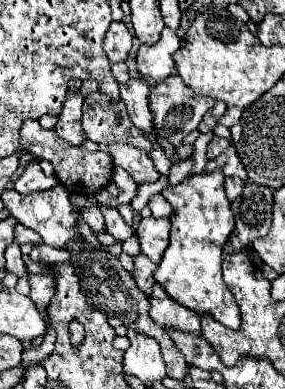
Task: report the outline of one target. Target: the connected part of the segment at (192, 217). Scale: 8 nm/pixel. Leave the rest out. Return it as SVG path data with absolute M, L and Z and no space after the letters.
M219 169L211 173L189 175L175 187L163 191L163 197L175 207L171 221L171 239L165 249L161 263L155 269L155 281L175 299L177 303L197 313L209 313L213 319L229 329L239 329L241 317L231 289L223 283L221 255L227 237L233 231L233 213L223 189L225 177Z

